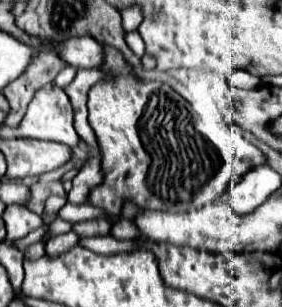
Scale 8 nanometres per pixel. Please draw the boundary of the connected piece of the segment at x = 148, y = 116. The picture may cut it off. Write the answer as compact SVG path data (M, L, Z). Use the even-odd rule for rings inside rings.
M102 44L102 48L104 48L104 62L100 70L106 70L110 76L92 86L88 92L88 122L98 138L104 180L102 184L92 189L88 203L104 210L106 218L74 224L74 232L80 238L109 234L111 229L109 219L120 214L126 200L132 200L140 210L174 210L174 212L196 210L206 202L216 202L226 194L232 182L236 182L242 174L246 174L246 170L252 170L254 166L266 162L264 154L254 144L244 140L240 134L232 134L224 122L220 124L220 128L216 126L204 132L198 114L178 92L174 92L164 82L150 82L138 78L128 66L128 62L124 62L124 56L118 50L106 44Z

